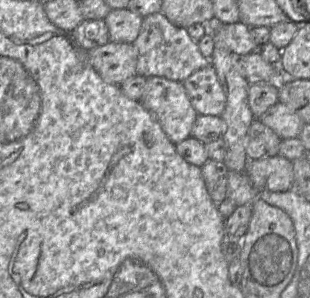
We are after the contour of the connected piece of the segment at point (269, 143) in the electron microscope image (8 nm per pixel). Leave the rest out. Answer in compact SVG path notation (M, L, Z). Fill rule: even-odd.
M255 118L246 136L246 155L249 160L276 156L282 139L268 126Z

